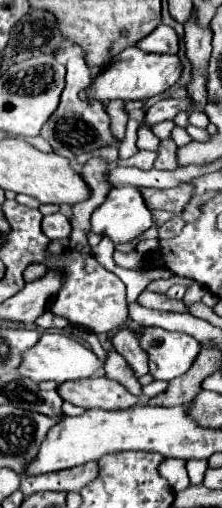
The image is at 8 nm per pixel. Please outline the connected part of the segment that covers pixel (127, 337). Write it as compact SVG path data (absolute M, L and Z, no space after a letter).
M131 327L119 329L113 337L113 347L115 347L117 353L121 353L127 359L127 363L131 365L131 369L135 371L137 377L141 377L149 371L149 365L147 365L149 355L141 347L139 335L137 335L135 329L131 329Z

